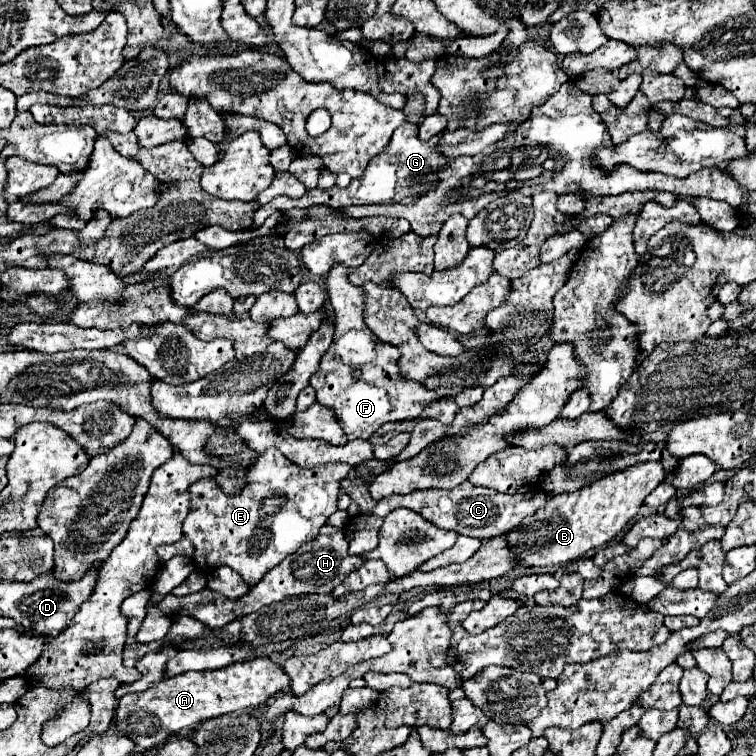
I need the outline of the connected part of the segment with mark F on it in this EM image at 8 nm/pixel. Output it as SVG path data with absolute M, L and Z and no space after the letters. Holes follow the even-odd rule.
M333 266L331 274L325 278L329 304L335 312L335 342L331 344L331 350L325 354L325 358L321 358L321 366L315 376L311 376L311 386L317 392L317 402L335 410L337 422L349 440L369 440L371 434L385 422L417 418L423 408L439 396L423 388L419 382L407 382L399 376L399 348L389 342L379 342L379 338L369 330L363 318L365 292L361 286L353 286L349 282L347 272L347 266ZM377 344L381 344L381 348L375 348ZM347 368L363 370L363 376L353 378L351 382Z

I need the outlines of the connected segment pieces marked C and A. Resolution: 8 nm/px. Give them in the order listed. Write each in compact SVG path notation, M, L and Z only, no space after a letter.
M351 476L341 482L341 488L351 496L353 502L359 504L361 514L385 518L395 508L411 508L439 528L455 530L457 534L465 534L465 536L481 538L481 540L507 534L525 516L535 514L549 500L549 496L543 494L543 490L535 490L535 492L531 492L531 496L527 496L527 494L501 494L501 492L491 490L491 488L475 486L469 480L455 486L455 490L413 490L411 494L393 494L391 498L381 498L379 502L375 502L371 498L367 484L353 482Z
M257 656L213 672L183 672L179 676L165 678L159 682L159 686L151 686L145 692L121 696L115 710L115 726L121 734L127 734L141 750L149 750L161 744L169 734L195 728L195 724L203 720L219 718L223 714L239 712L245 708L257 708L277 692L289 688L289 684L291 678L267 656Z

